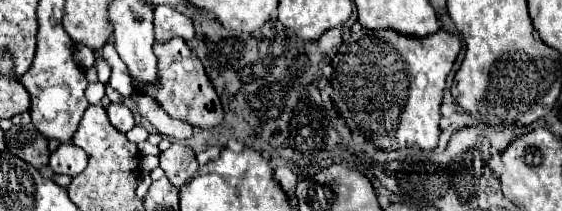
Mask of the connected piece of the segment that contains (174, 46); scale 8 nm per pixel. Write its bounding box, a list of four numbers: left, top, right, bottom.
[143,39,223,127]

